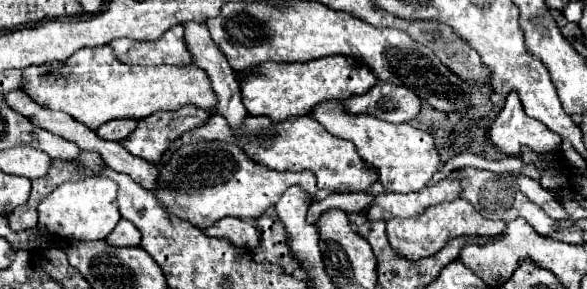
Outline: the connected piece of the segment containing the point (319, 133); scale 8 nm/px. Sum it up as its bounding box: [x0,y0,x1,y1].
[174,115,378,193]

